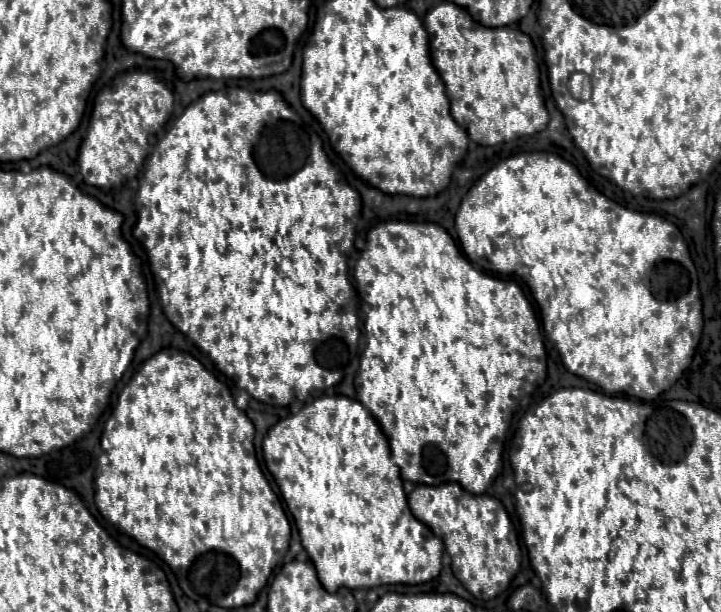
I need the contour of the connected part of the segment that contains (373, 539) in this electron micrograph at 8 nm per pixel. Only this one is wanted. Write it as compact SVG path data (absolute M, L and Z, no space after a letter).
M345 396L317 398L297 414L277 422L263 438L263 458L327 592L337 592L337 588L375 588L381 584L421 584L439 576L443 542L411 514L399 468L391 464L387 438L377 428L377 420L357 400Z

